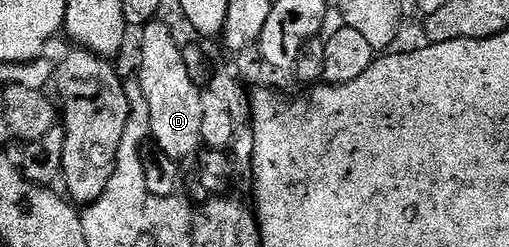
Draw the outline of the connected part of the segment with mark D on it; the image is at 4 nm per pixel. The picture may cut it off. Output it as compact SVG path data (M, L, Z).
M161 21L147 23L142 28L144 40L140 43L140 76L138 82L150 109L151 138L156 138L158 151L166 157L183 161L202 151L202 91L197 80L186 73L182 43Z

